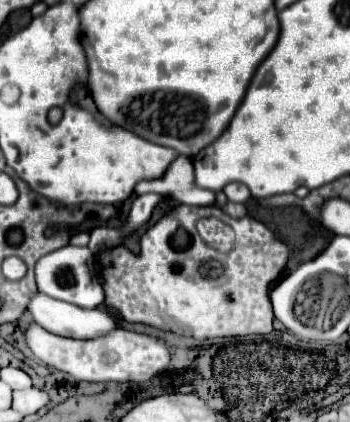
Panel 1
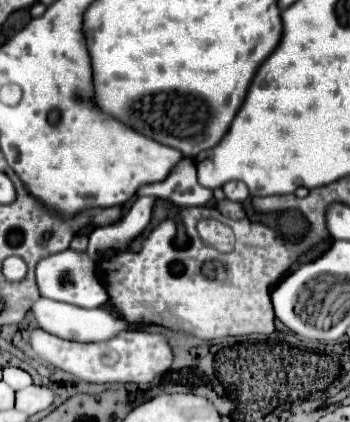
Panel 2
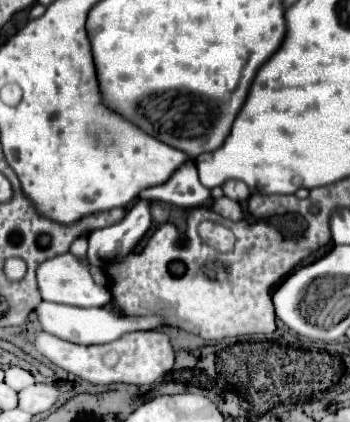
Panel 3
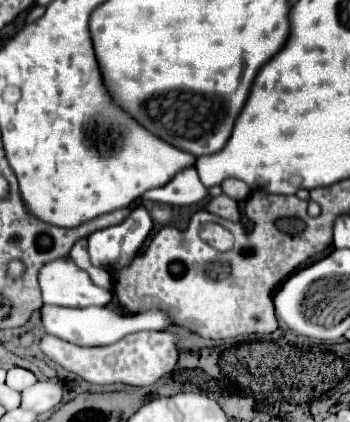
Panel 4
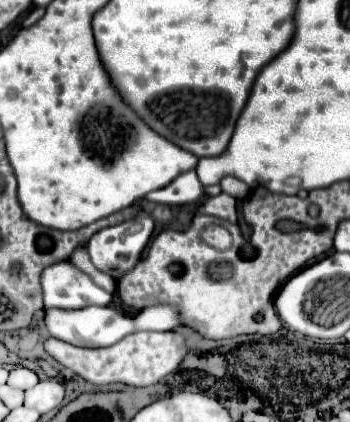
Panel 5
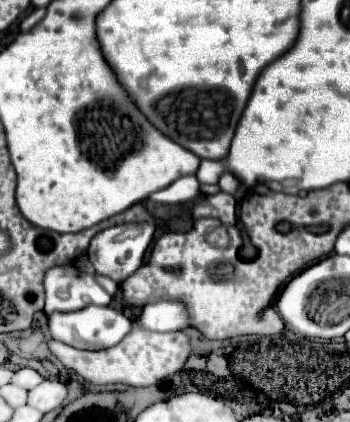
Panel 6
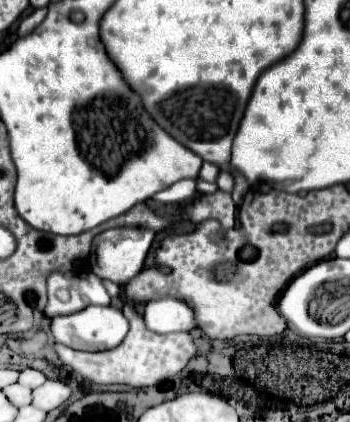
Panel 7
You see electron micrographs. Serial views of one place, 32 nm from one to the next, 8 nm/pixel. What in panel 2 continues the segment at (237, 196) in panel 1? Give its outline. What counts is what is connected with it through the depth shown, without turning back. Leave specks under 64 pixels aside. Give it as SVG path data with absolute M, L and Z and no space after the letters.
M228 182L228 184L224 184L222 190L224 190L226 198L232 200L232 202L246 202L248 196L250 196L250 192L248 192L244 182Z

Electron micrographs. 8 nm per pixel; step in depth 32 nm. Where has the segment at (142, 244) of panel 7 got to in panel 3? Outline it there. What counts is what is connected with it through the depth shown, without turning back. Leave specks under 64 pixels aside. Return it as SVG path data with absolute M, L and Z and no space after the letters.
M136 200L132 210L124 216L122 222L114 224L112 228L100 228L94 230L88 240L88 258L92 264L98 264L98 260L120 260L122 256L130 254L136 246L136 242L146 234L150 228L150 200Z

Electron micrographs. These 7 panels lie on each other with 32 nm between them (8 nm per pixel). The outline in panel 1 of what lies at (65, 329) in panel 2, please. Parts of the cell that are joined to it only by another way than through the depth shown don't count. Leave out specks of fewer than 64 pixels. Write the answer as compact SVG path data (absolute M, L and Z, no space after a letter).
M42 292L32 294L28 312L36 324L58 336L92 338L116 328L116 322L104 310L84 310L80 306L50 298Z

